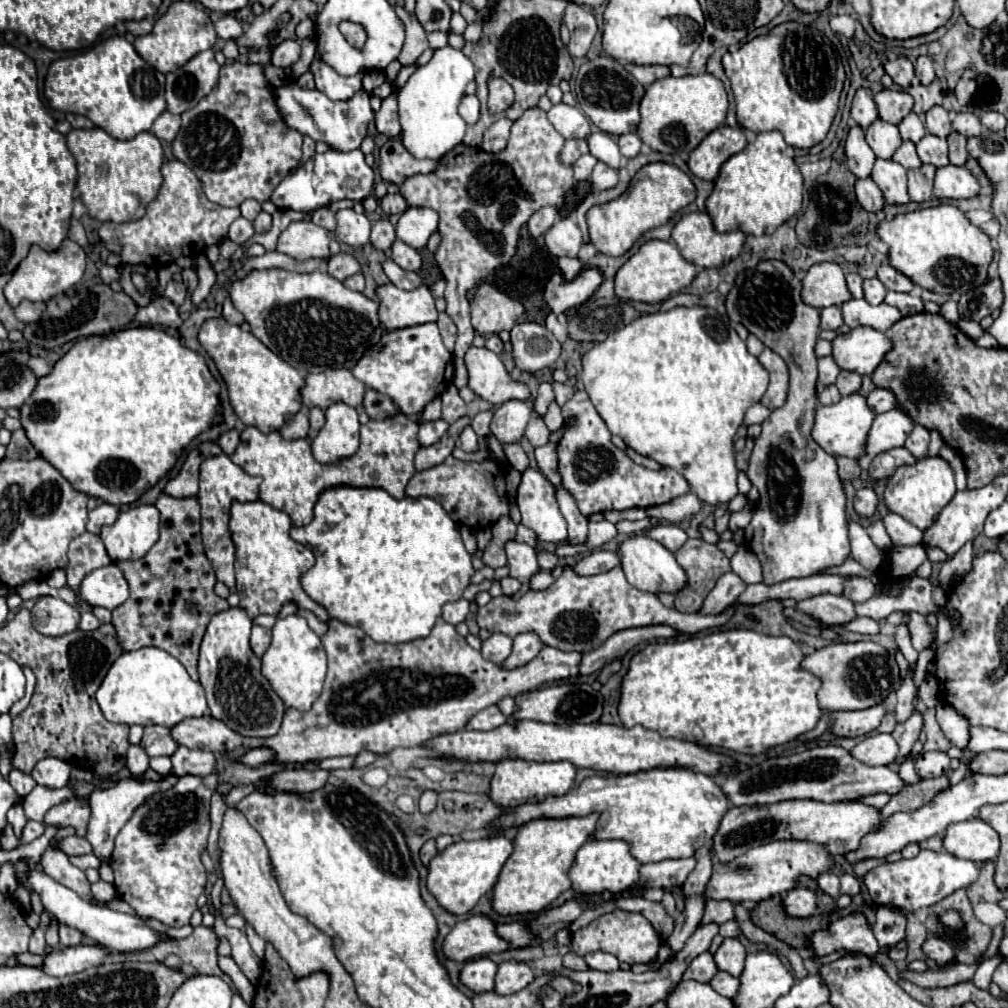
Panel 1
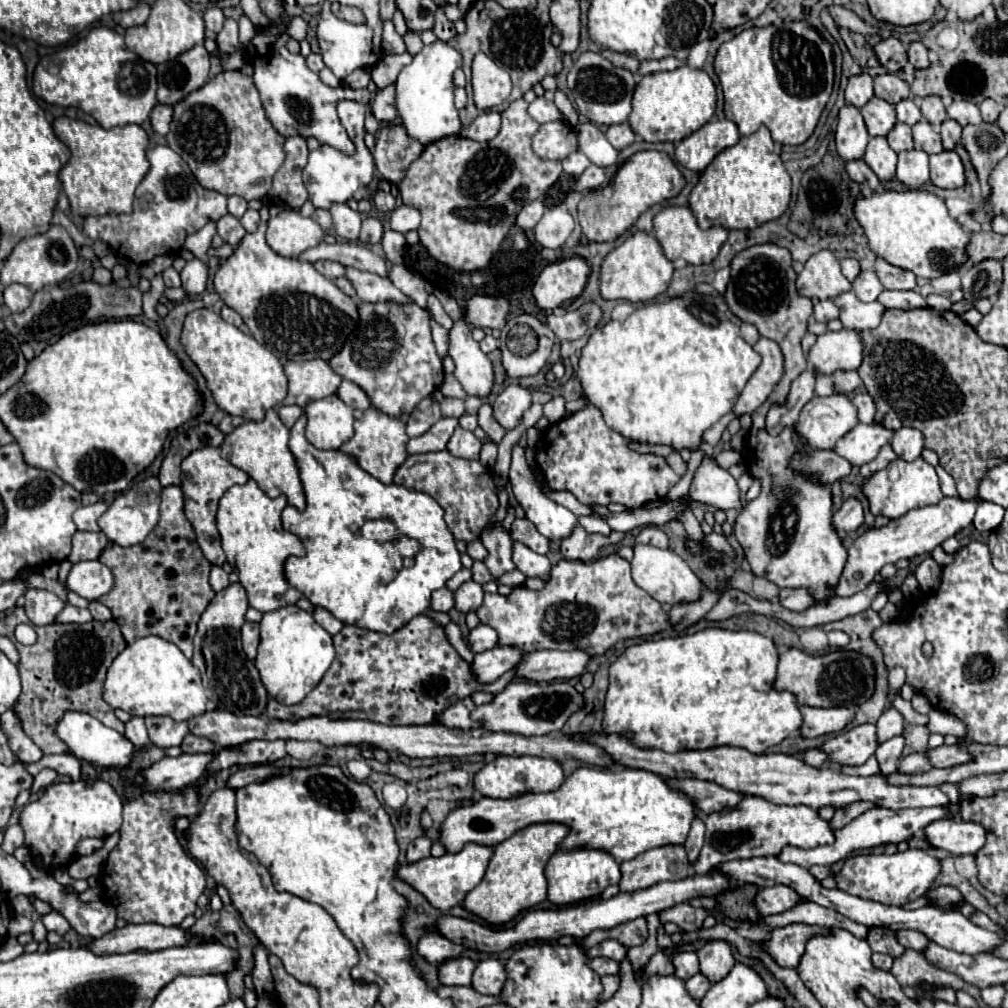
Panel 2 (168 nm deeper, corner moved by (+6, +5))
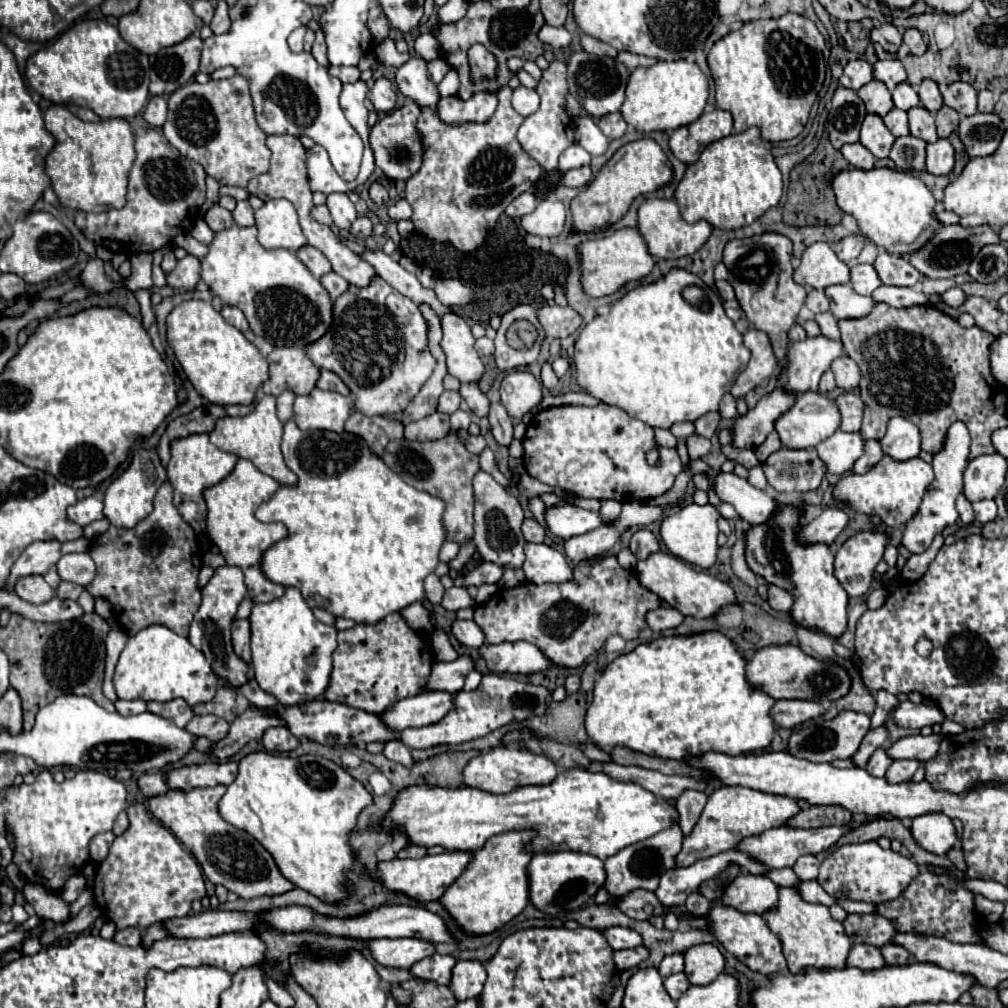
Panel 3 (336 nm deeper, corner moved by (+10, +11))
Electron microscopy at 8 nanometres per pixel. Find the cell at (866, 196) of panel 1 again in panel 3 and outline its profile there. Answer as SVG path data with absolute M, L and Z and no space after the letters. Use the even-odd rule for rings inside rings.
M845 144L841 148L841 154L843 158L853 166L853 168L859 168L859 170L871 170L875 168L875 158L873 154L863 146L863 144Z

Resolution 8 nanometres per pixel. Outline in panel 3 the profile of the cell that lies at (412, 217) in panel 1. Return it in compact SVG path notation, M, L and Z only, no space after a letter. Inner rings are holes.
M399 200L399 202L391 202L389 204L389 216L391 220L399 222L399 220L409 220L411 218L411 206L407 200Z

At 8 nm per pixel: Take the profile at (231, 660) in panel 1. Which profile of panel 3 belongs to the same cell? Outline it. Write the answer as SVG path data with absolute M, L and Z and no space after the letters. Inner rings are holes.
M237 566L217 568L213 578L203 588L203 602L201 602L199 610L195 612L195 618L191 622L191 632L189 632L191 644L195 648L199 648L199 652L203 652L203 656L209 658L211 670L215 672L215 676L219 680L225 680L227 686L231 686L235 690L241 688L243 684L247 684L253 678L251 676L251 666L235 654L233 644L231 644L231 624L235 620L237 606L245 596L247 596L247 588L245 588L245 582L243 582L241 568L237 568Z

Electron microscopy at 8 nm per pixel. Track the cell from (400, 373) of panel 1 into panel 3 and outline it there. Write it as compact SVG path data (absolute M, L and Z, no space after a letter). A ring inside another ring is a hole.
M375 276L367 288L349 286L349 290L335 300L331 330L315 344L307 346L307 356L313 360L315 366L335 372L357 398L357 410L367 416L403 412L435 368L435 358L427 348L427 322L421 316L417 304L393 290L379 276Z

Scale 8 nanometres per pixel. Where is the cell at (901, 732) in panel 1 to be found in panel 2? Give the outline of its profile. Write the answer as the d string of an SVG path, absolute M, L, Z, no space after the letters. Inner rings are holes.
M895 736L883 744L879 744L875 756L877 756L877 762L879 762L879 770L883 776L887 774L893 774L897 770L897 762L901 758L901 752L903 752L903 736Z

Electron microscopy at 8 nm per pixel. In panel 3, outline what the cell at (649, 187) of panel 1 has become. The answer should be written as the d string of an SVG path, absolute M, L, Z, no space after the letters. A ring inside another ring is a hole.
M641 138L637 142L629 142L623 148L619 148L613 158L601 168L601 172L595 176L595 180L581 190L571 200L571 214L573 214L573 226L579 232L599 232L607 230L615 222L619 222L631 202L637 196L651 194L665 186L673 176L673 168L661 150L661 146L651 138Z

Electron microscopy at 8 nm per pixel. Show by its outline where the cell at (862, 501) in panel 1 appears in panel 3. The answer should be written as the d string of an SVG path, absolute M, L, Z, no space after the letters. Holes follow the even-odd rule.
M837 506L825 508L815 520L801 526L799 538L805 544L815 544L815 542L831 544L845 530L847 522L849 522L849 516L841 508Z

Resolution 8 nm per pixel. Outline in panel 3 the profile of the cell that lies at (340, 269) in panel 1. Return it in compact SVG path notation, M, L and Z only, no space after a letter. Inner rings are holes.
M303 246L303 248L299 248L295 254L297 254L297 258L313 272L313 276L321 278L323 274L331 272L329 260L323 256L323 252L319 252L319 250L313 248L313 246Z

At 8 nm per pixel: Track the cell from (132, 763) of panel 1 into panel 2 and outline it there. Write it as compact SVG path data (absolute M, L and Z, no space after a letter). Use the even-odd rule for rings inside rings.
M131 716L131 720L125 724L125 734L127 734L127 738L131 738L131 742L135 742L135 746L143 746L143 742L149 742L145 718Z

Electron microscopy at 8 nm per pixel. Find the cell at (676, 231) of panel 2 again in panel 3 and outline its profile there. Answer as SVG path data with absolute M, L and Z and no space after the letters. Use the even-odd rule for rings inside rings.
M651 198L645 200L639 206L639 232L645 238L649 252L655 258L683 258L689 254L695 254L711 236L713 226L707 224L705 220L695 222L695 224L687 224L681 218L681 210L677 206L675 200L659 200L659 198Z

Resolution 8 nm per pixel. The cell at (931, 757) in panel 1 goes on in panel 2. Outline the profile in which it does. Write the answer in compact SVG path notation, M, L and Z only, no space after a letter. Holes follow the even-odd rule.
M921 752L905 756L905 758L899 762L899 768L897 768L897 772L907 774L907 776L923 774L923 772L927 772L927 770L931 770L931 764L927 762L927 756L921 754Z

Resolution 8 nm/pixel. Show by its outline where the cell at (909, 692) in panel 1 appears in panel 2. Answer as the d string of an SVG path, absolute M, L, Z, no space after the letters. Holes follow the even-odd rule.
M893 706L881 714L881 718L877 720L875 726L877 726L877 742L879 744L893 738L893 736L899 736L905 728L903 716Z

